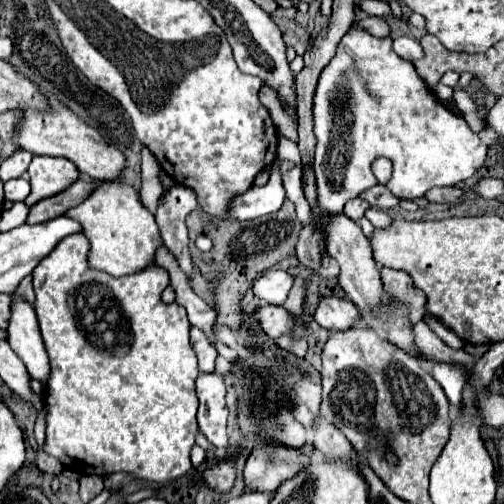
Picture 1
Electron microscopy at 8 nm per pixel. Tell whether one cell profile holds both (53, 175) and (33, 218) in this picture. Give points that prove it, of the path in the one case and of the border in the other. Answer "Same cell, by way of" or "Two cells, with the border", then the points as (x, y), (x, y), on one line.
Two cells, with the border (29, 208), (38, 203), (38, 201), (42, 201), (42, 199), (47, 199), (52, 197), (52, 195), (65, 191), (82, 177)

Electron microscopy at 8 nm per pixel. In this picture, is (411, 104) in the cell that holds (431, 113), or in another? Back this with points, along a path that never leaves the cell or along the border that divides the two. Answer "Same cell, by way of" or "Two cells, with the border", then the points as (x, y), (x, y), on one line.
Same cell, by way of (420, 107)

